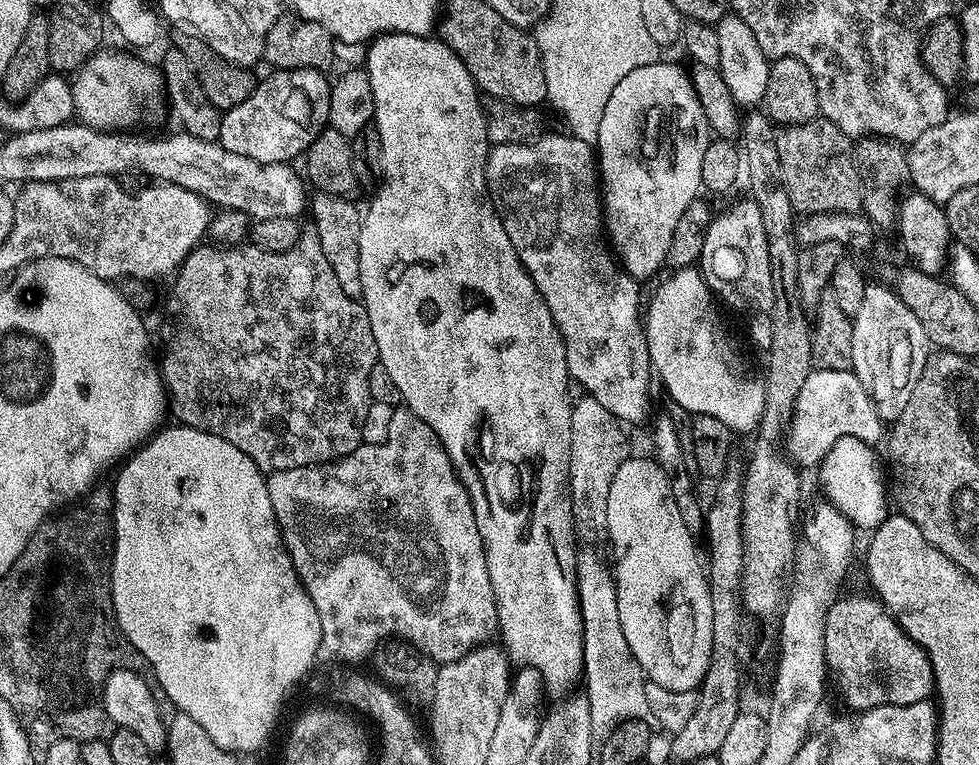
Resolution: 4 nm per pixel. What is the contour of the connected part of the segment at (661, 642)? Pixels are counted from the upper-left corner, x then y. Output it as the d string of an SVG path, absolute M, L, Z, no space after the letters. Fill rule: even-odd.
M628 458L613 475L602 511L608 523L606 536L610 544L612 540L612 552L616 555L614 581L618 614L626 642L640 671L658 686L666 686L666 690L699 689L711 662L712 652L712 630L708 627L712 623L709 577L705 565L700 565L696 557L696 548L692 545L693 533L677 512L669 479L654 459Z

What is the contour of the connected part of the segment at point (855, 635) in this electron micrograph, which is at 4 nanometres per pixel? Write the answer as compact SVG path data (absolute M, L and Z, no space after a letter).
M869 596L837 598L827 609L823 617L827 665L838 666L838 686L853 711L916 704L934 688L928 653L906 635L879 599Z

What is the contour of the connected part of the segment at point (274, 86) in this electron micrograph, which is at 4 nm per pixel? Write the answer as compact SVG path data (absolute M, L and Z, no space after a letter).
M286 68L276 70L265 80L261 79L256 88L238 106L227 109L220 116L218 143L234 154L242 154L242 158L254 158L254 162L263 164L286 164L303 157L304 151L314 142L314 138L328 124L330 114L330 94L332 85L329 77L319 68Z

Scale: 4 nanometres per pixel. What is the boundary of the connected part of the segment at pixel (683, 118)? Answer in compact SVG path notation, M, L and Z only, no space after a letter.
M660 60L653 64L638 67L637 69L630 70L611 90L610 96L606 100L606 106L603 107L598 138L595 142L598 159L598 180L602 185L602 220L606 225L607 239L610 241L619 263L633 280L644 282L647 276L652 276L660 267L662 269L665 267L674 230L680 227L680 219L686 210L686 206L690 206L690 202L697 199L699 192L696 191L701 191L702 155L703 151L706 150L709 139L710 129L704 116L704 111L701 108L701 103L698 102L696 92L693 89L691 77L686 70L684 72L678 65L668 64L666 60Z

